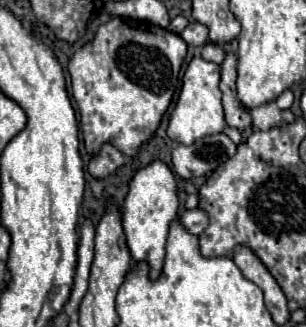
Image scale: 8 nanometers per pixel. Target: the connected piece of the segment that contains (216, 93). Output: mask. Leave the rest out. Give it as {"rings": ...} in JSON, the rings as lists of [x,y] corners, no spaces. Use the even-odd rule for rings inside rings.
{"rings":[[[204,58],[190,60],[190,64],[184,72],[184,78],[182,78],[182,90],[180,90],[178,102],[172,108],[170,120],[168,120],[166,134],[172,140],[190,146],[198,138],[204,138],[210,134],[220,134],[226,128],[224,112],[222,112],[222,92],[218,88],[218,82],[220,82],[220,66],[218,64],[208,62]]]}

